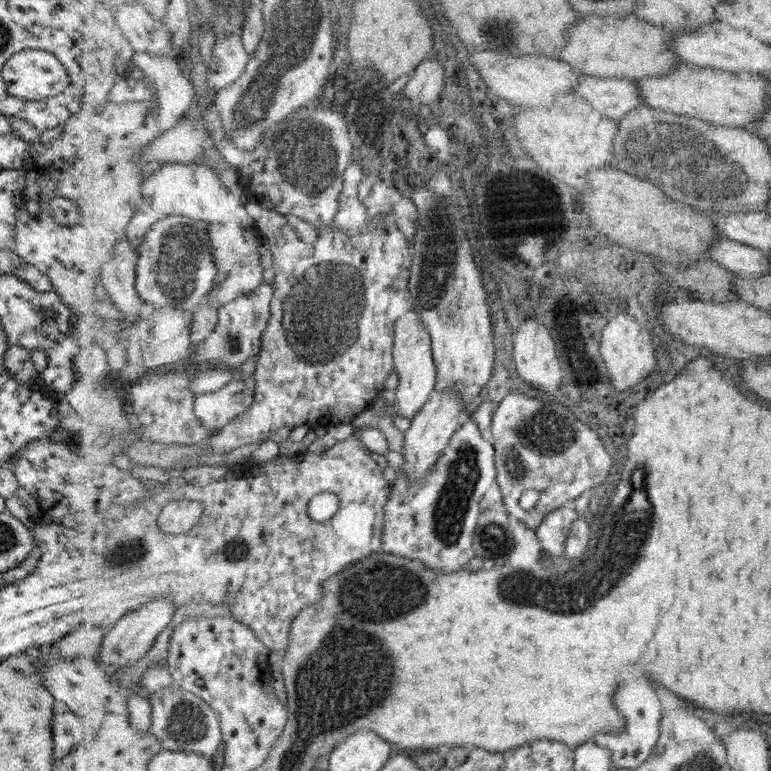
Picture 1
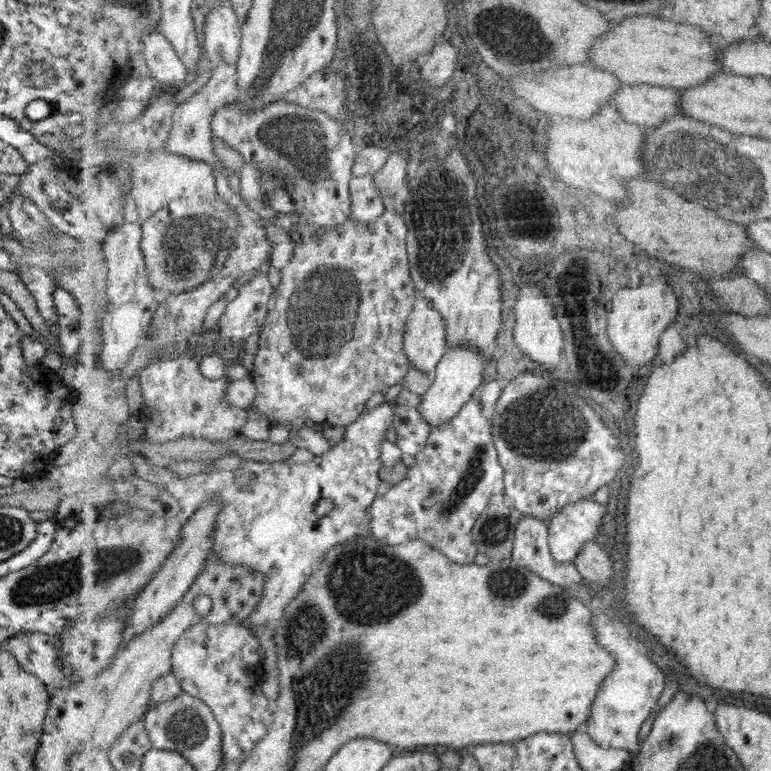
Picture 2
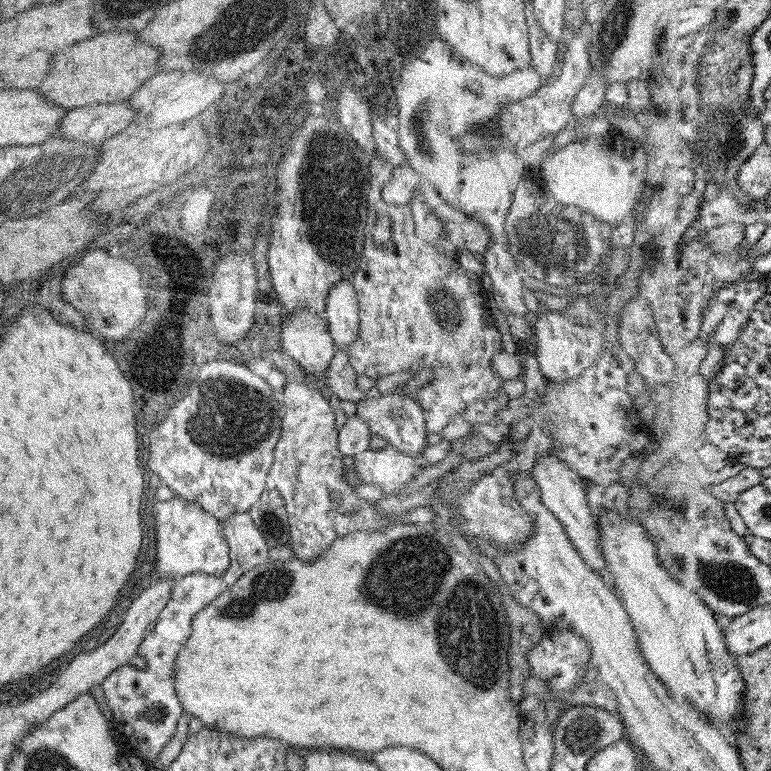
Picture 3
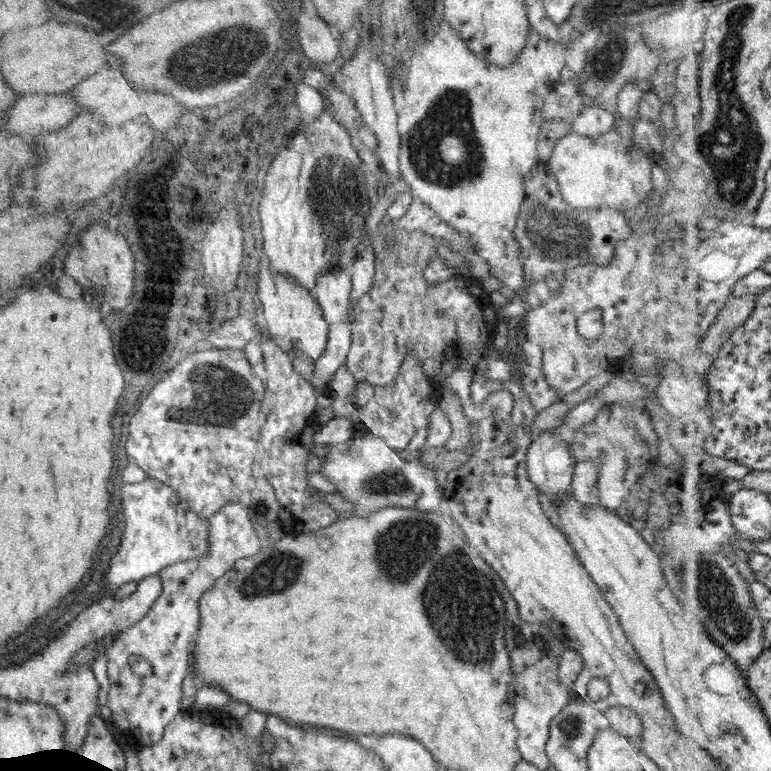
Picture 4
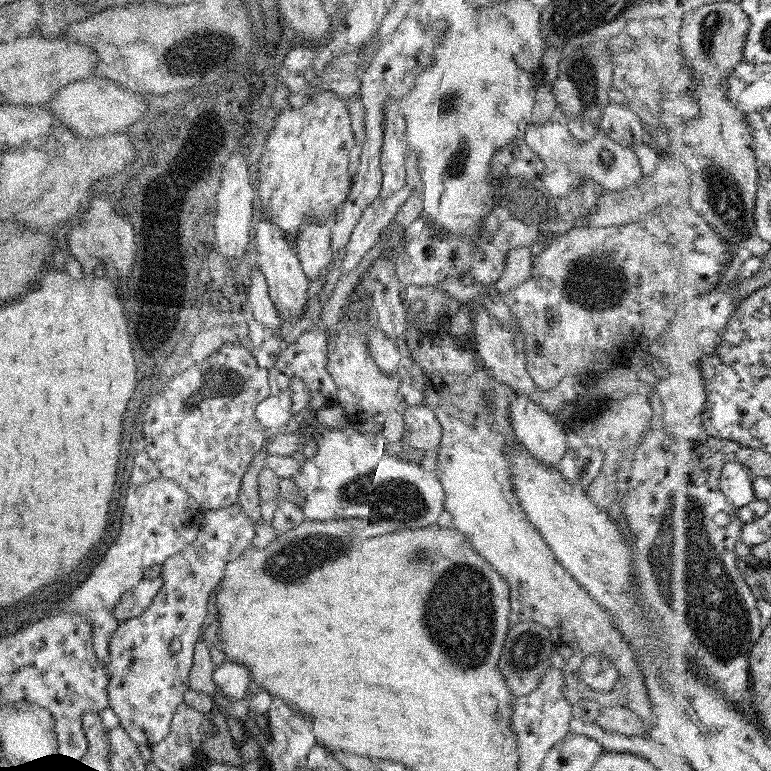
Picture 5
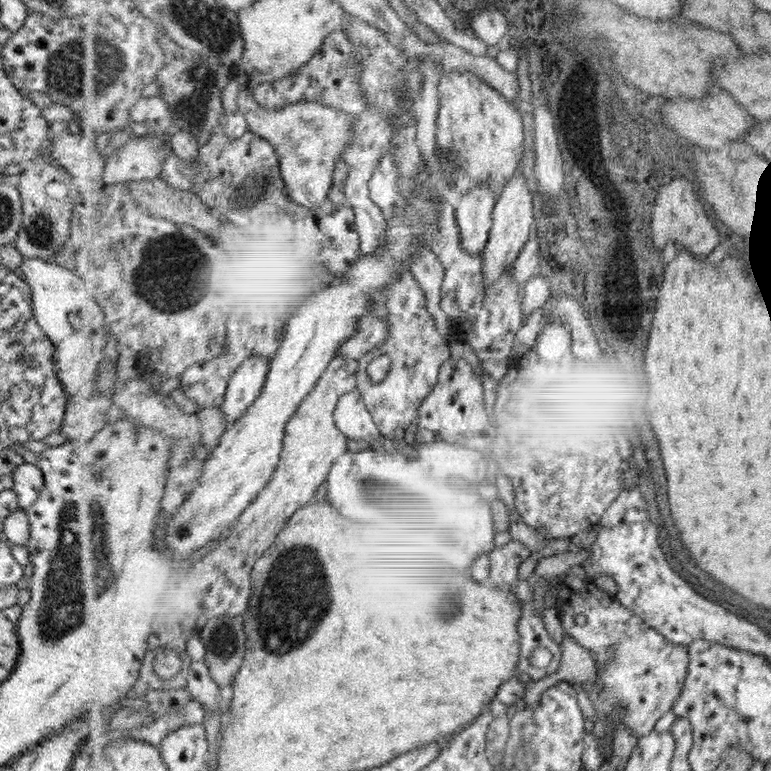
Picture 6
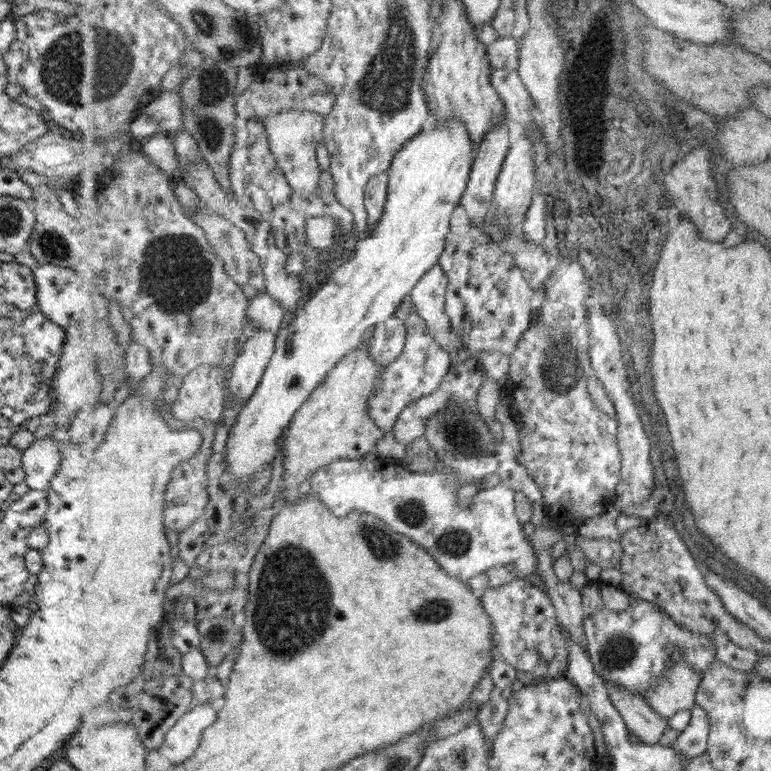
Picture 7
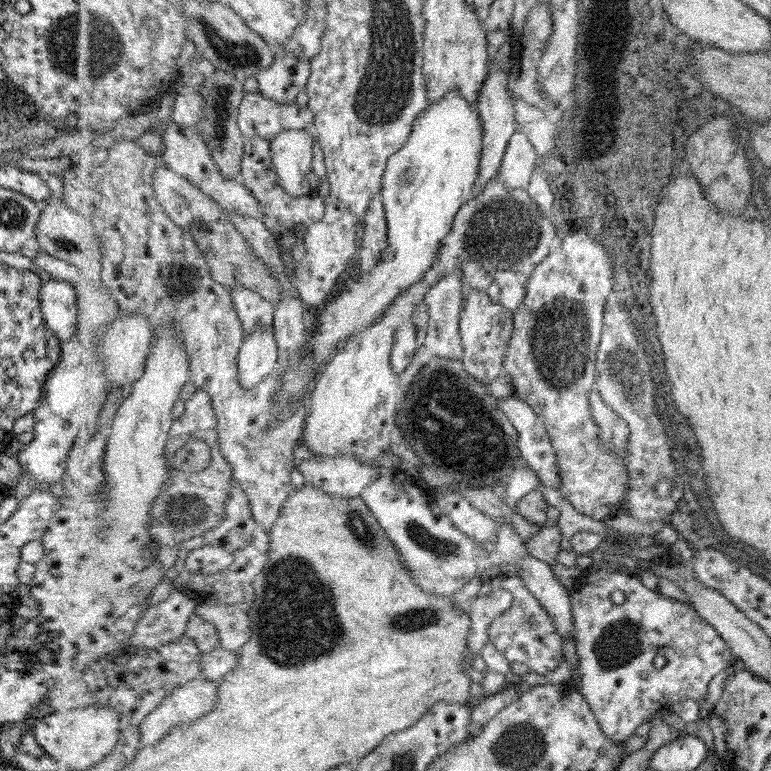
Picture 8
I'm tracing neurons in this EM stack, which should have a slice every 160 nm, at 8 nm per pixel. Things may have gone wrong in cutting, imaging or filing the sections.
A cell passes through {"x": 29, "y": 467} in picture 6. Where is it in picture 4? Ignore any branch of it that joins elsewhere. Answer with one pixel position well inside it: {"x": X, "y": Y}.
{"x": 752, "y": 514}

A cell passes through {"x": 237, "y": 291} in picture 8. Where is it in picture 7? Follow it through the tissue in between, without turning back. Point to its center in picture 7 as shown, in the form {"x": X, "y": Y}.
{"x": 265, "y": 313}

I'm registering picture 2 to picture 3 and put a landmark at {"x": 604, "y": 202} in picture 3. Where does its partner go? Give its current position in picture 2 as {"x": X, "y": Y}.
{"x": 156, "y": 191}

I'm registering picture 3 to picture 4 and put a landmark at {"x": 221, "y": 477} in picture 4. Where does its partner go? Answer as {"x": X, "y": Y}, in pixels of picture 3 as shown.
{"x": 234, "y": 490}

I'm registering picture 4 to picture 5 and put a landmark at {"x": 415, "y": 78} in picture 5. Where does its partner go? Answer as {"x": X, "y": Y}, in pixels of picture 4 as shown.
{"x": 414, "y": 102}

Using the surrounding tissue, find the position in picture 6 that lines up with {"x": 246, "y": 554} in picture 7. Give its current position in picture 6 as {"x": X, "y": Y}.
{"x": 249, "y": 552}

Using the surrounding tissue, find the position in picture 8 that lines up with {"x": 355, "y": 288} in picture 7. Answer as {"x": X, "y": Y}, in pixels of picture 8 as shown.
{"x": 355, "y": 295}

